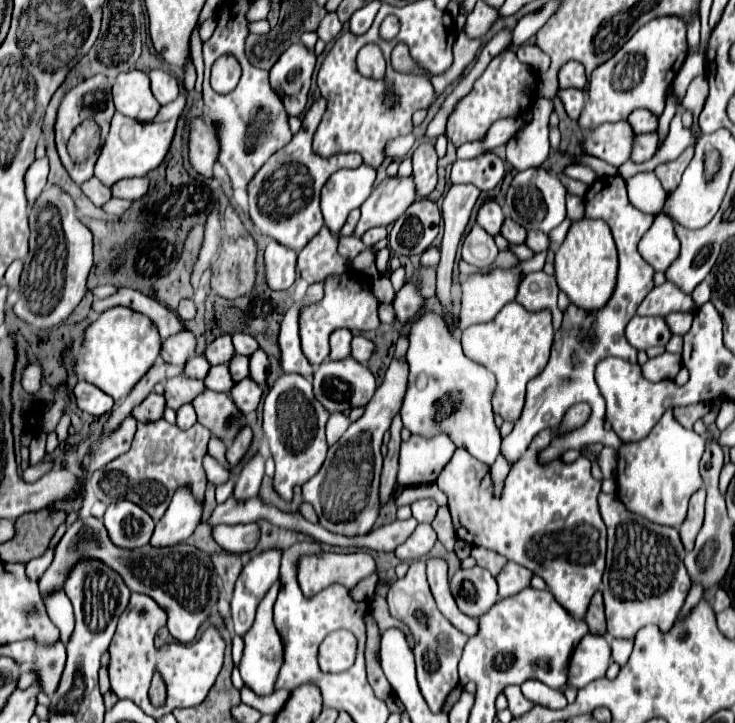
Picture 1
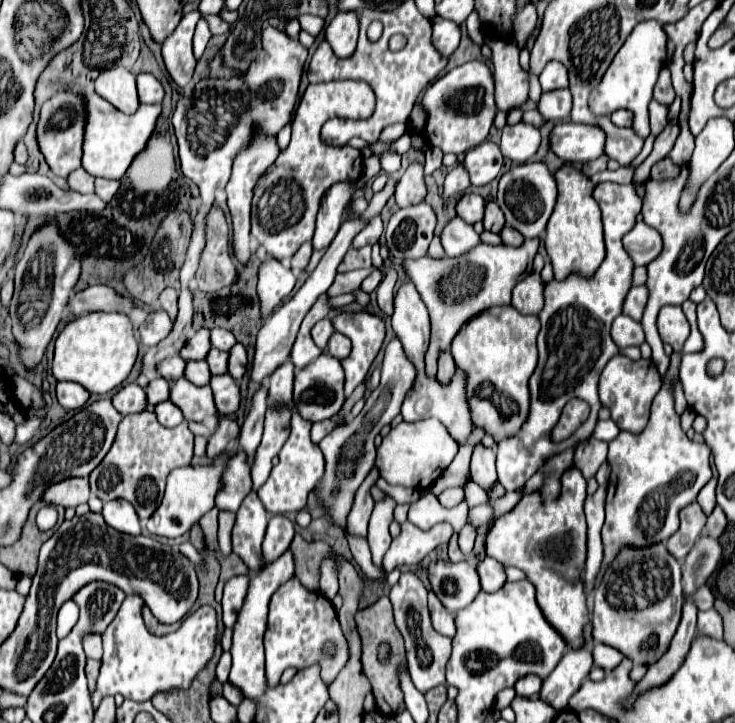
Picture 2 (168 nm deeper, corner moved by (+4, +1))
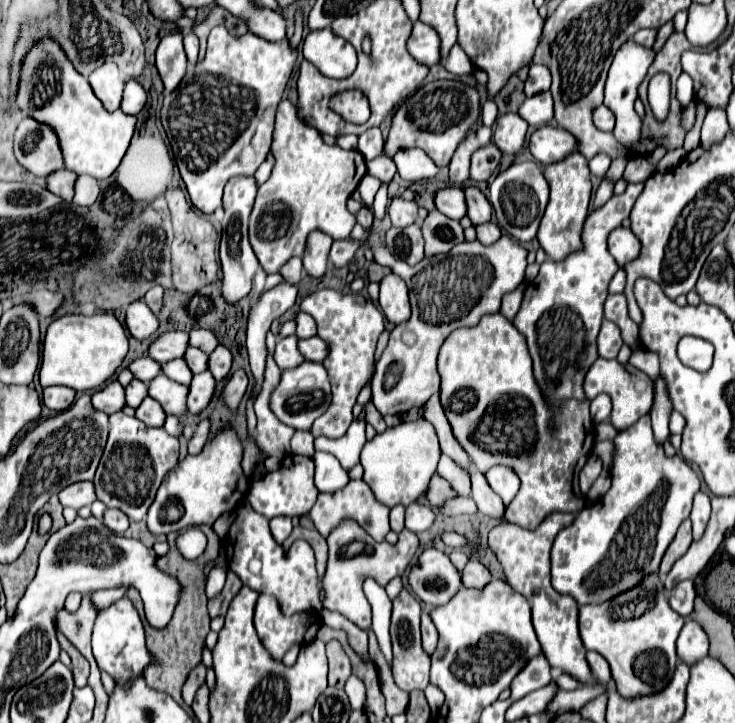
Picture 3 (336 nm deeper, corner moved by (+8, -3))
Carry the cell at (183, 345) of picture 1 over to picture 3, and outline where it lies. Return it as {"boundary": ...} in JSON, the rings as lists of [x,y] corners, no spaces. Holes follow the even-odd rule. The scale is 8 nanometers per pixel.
{"boundary":[[[134,301],[126,309],[126,325],[134,339],[144,341],[158,331],[158,317],[150,311],[144,301]]]}

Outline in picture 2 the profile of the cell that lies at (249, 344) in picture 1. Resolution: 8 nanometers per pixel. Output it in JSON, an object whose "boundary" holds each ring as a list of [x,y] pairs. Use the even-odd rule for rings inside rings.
{"boundary":[[[210,329],[210,345],[220,349],[220,351],[228,351],[232,345],[236,343],[234,335],[226,329]]]}

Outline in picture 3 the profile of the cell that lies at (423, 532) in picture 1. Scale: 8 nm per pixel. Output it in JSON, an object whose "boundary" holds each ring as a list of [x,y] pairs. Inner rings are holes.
{"boundary":[[[340,521],[336,529],[328,535],[328,547],[330,547],[330,557],[328,557],[328,569],[322,581],[322,589],[326,591],[324,607],[342,613],[348,617],[352,623],[356,623],[360,629],[370,629],[372,623],[372,609],[368,603],[364,603],[364,593],[362,593],[362,581],[364,577],[374,577],[380,585],[386,585],[390,579],[402,575],[406,567],[410,565],[412,557],[416,555],[420,541],[412,531],[404,528],[399,533],[398,543],[392,545],[388,541],[376,543],[356,521]],[[348,547],[362,547],[356,555],[348,557]]]}

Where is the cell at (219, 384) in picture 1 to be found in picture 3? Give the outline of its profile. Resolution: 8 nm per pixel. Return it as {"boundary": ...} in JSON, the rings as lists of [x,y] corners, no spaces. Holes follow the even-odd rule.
{"boundary":[[[172,359],[166,365],[162,365],[162,371],[166,377],[170,377],[172,381],[178,381],[182,385],[188,385],[188,381],[192,381],[192,371],[188,369],[184,359]]]}

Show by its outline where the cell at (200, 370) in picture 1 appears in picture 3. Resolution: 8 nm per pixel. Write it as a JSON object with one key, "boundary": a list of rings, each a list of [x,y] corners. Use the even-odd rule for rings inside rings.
{"boundary":[[[142,357],[142,359],[136,359],[134,363],[130,363],[128,369],[134,373],[136,379],[148,383],[148,381],[152,381],[152,377],[160,375],[162,365],[158,361],[152,361],[150,357]]]}

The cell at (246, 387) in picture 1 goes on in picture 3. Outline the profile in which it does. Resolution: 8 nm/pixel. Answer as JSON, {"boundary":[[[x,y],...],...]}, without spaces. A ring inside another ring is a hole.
{"boundary":[[[204,371],[194,375],[190,383],[190,393],[188,393],[188,411],[192,415],[200,415],[214,399],[214,391],[216,391],[216,381],[212,373]]]}

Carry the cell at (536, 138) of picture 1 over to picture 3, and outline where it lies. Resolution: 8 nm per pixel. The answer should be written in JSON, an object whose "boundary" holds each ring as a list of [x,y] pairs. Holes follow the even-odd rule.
{"boundary":[[[506,113],[498,117],[498,123],[494,127],[494,143],[502,153],[518,155],[524,147],[526,131],[528,131],[528,123],[520,115]]]}

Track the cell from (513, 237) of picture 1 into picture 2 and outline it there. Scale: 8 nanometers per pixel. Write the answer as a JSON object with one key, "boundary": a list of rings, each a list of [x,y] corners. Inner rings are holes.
{"boundary":[[[494,201],[486,203],[482,223],[484,223],[486,231],[494,231],[494,233],[500,233],[500,229],[504,227],[504,213],[500,211],[500,207]]]}

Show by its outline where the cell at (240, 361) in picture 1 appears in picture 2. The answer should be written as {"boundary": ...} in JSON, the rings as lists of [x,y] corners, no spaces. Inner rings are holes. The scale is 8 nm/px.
{"boundary":[[[210,349],[208,355],[206,355],[206,363],[210,367],[210,373],[212,375],[220,375],[220,373],[226,373],[226,365],[228,365],[228,353],[226,351],[220,351],[220,349]]]}

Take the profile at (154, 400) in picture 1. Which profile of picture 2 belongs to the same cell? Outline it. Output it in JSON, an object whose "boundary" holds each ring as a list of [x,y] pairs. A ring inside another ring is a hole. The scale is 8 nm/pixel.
{"boundary":[[[128,383],[124,385],[114,397],[112,397],[112,405],[118,413],[122,415],[130,415],[130,413],[140,413],[146,409],[146,393],[142,387],[138,387],[136,383]]]}

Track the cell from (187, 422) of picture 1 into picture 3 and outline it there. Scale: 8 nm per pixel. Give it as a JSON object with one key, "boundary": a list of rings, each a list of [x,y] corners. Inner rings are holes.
{"boundary":[[[146,397],[142,401],[142,405],[136,409],[136,417],[144,421],[148,427],[164,427],[164,421],[166,421],[164,409],[160,409],[160,405],[152,401],[152,397]]]}

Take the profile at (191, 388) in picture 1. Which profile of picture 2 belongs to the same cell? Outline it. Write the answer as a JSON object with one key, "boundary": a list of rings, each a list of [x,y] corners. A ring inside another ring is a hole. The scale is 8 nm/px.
{"boundary":[[[154,377],[144,391],[146,391],[146,399],[150,405],[166,401],[168,399],[168,381],[164,381],[162,377]]]}

